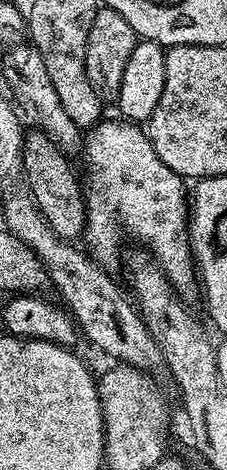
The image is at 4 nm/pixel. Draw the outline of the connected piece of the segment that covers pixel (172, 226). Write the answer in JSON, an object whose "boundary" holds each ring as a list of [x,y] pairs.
{"boundary":[[[115,121],[97,122],[82,142],[82,155],[88,165],[83,245],[97,262],[109,264],[120,254],[120,225],[124,222],[130,237],[152,249],[151,257],[162,267],[176,293],[191,300],[198,294],[198,275],[190,237],[189,187],[184,187],[185,179],[158,160],[158,152],[154,152],[143,125]]]}

